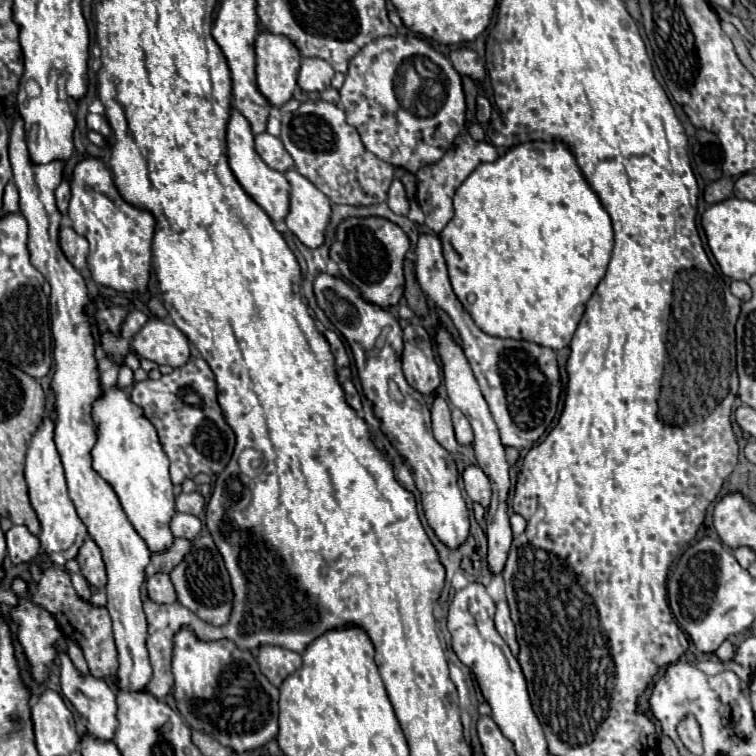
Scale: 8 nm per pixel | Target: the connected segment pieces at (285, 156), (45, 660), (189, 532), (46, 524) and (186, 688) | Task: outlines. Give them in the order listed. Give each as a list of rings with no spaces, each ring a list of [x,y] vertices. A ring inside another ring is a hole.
[[[269,132],[255,134],[255,150],[263,158],[263,162],[269,168],[277,170],[277,172],[287,172],[293,166],[293,158],[283,148],[281,140],[275,138],[275,136],[271,136]]]
[[[17,578],[17,580],[13,582],[13,592],[19,596],[19,606],[11,608],[11,616],[13,616],[13,620],[19,624],[19,634],[17,634],[17,638],[19,638],[23,650],[25,650],[25,656],[27,656],[27,660],[29,660],[29,664],[31,664],[33,678],[39,680],[39,682],[43,682],[43,680],[47,678],[47,672],[49,672],[53,660],[57,658],[57,652],[55,652],[55,646],[53,646],[53,644],[55,644],[55,640],[61,638],[61,630],[59,630],[57,620],[55,620],[47,610],[35,606],[35,604],[27,598],[27,584],[25,584],[21,578]]]
[[[177,512],[171,520],[171,532],[175,538],[187,538],[193,540],[201,532],[201,520],[193,514],[181,514]]]
[[[55,414],[45,416],[41,428],[35,432],[31,446],[27,450],[27,464],[25,464],[25,480],[29,486],[29,500],[33,510],[39,516],[41,522],[41,532],[39,532],[39,542],[41,550],[45,554],[47,562],[63,566],[67,560],[75,558],[85,536],[87,528],[81,522],[81,518],[75,512],[75,506],[67,494],[67,484],[65,484],[65,474],[61,466],[59,452],[53,442],[53,426],[55,426]]]
[[[181,628],[173,636],[173,660],[171,660],[175,686],[173,696],[177,702],[179,714],[187,720],[187,724],[203,734],[213,736],[223,746],[235,750],[237,754],[249,752],[255,748],[261,748],[265,742],[273,740],[277,736],[277,700],[279,700],[279,688],[273,686],[259,670],[257,660],[249,650],[241,650],[231,640],[201,640],[191,630]]]

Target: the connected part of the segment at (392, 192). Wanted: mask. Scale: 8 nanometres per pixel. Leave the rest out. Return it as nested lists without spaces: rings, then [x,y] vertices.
[[[399,178],[393,180],[391,188],[389,188],[389,200],[387,200],[389,208],[395,212],[395,214],[401,214],[401,216],[407,216],[409,212],[409,200],[407,200],[407,194],[405,194],[405,186]]]

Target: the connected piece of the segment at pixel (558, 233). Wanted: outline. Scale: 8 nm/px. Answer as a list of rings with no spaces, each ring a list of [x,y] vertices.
[[[525,142],[519,144],[515,148],[511,148],[505,156],[497,158],[495,162],[489,164],[481,164],[479,168],[475,168],[475,172],[457,188],[455,198],[453,198],[453,206],[455,206],[455,216],[451,218],[451,222],[441,230],[439,240],[443,244],[443,256],[447,262],[447,270],[449,270],[449,280],[451,286],[455,290],[455,296],[459,298],[459,302],[463,304],[465,312],[469,312],[469,316],[473,318],[473,322],[489,336],[497,336],[497,338],[513,338],[513,340],[527,340],[527,342],[535,342],[539,346],[551,348],[551,350],[561,350],[565,346],[569,346],[571,336],[585,312],[585,304],[591,298],[591,294],[595,292],[597,284],[601,282],[601,278],[605,276],[609,258],[611,258],[611,250],[613,250],[613,228],[611,228],[611,218],[605,212],[605,208],[601,206],[597,194],[591,190],[591,186],[585,182],[575,156],[571,154],[571,150],[561,144],[561,142]]]

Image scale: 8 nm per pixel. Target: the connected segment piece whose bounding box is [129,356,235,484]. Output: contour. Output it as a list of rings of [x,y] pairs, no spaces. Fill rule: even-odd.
[[[191,356],[185,366],[175,368],[171,374],[161,376],[159,380],[149,378],[135,382],[129,398],[155,426],[163,452],[171,462],[173,484],[181,484],[199,472],[213,476],[227,466],[235,448],[235,434],[223,420],[217,404],[215,376],[201,356]]]

